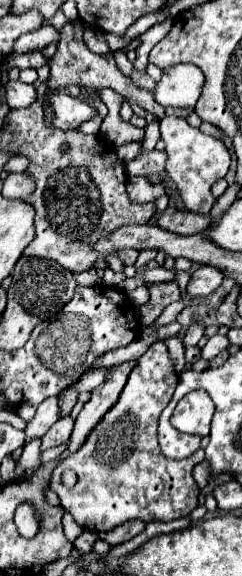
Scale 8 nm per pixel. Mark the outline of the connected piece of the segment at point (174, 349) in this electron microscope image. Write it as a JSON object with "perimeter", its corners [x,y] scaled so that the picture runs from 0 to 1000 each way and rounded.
{"perimeter":[[[736,583],[686,587],[678,594],[686,594],[694,608],[702,608],[702,622],[711,622],[711,628],[719,628],[719,639],[727,639],[727,646],[744,649],[744,646],[760,642],[760,632],[769,632],[769,625],[760,625],[760,597],[752,597],[752,590],[744,590]]]}

